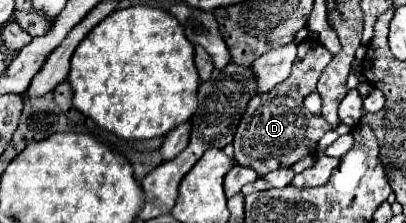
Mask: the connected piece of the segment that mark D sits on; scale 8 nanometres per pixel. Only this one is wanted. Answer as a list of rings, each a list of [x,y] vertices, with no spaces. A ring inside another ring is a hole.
[[[306,40],[298,44],[298,56],[292,66],[292,74],[284,82],[276,84],[276,88],[270,90],[268,94],[254,96],[248,102],[248,108],[238,124],[234,138],[234,158],[240,160],[242,156],[242,162],[246,162],[242,166],[250,166],[258,172],[258,176],[264,176],[282,166],[292,166],[294,162],[298,162],[308,154],[314,154],[318,140],[328,130],[332,130],[332,126],[324,122],[322,116],[308,114],[302,102],[310,92],[316,90],[316,82],[332,58],[334,56],[316,40]],[[296,74],[306,76],[300,78]]]

